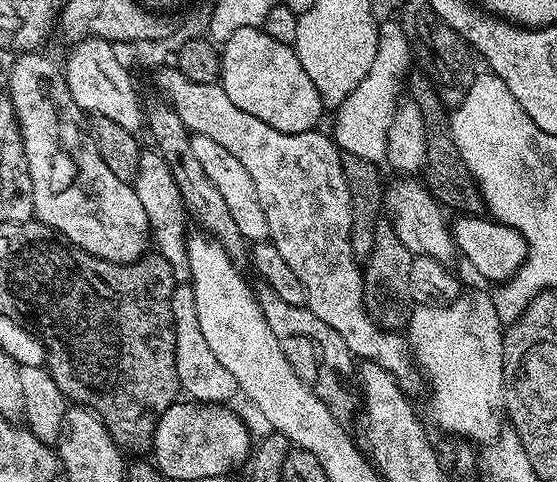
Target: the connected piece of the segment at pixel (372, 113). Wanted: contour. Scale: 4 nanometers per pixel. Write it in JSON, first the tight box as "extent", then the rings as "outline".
{"extent":[331,19,411,162],"outline":[[[382,19],[378,23],[375,62],[371,62],[371,70],[367,70],[363,82],[359,82],[359,86],[355,86],[355,90],[351,90],[351,94],[347,94],[345,101],[335,109],[334,116],[337,117],[333,120],[331,131],[332,139],[342,152],[374,162],[385,159],[387,130],[402,95],[400,92],[403,92],[403,81],[411,68],[411,49],[404,27],[396,19],[393,20]]]}

